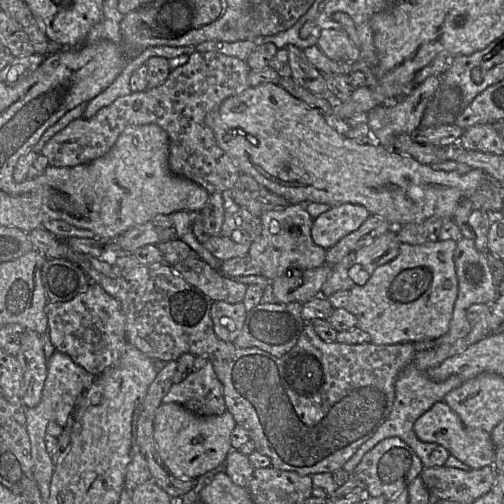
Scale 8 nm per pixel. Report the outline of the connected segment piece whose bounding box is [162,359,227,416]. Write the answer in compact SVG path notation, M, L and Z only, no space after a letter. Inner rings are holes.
M208 359L199 370L194 370L183 381L173 384L162 403L174 402L199 416L221 415L227 408L223 386L213 364Z

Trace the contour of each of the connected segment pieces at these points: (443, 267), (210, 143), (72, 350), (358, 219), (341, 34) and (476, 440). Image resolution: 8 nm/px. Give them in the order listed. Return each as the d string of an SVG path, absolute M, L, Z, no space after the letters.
M452 239L437 240L422 245L401 243L399 254L394 259L376 268L365 284L355 284L351 288L346 309L356 316L357 328L370 335L371 343L391 345L404 342L414 343L425 339L436 340L448 332L458 295L454 262L456 245L457 242Z
M196 51L190 55L186 64L172 70L167 80L160 86L145 91L132 92L100 109L92 118L80 117L72 121L44 145L41 153L48 158L49 165L55 167L74 167L86 164L106 155L128 126L156 124L169 135L169 166L174 174L199 184L209 194L219 192L228 195L241 172L231 158L218 146L214 132L206 125L205 119L207 114L218 108L226 98L249 87L248 75L250 71L247 62L237 57L215 51Z
M95 282L70 301L48 301L45 313L50 341L56 351L68 355L95 377L114 364L126 349L126 318L121 304Z
M359 204L332 206L314 219L311 229L313 242L327 250L357 230L370 216L369 211Z
M323 29L317 45L333 61L357 61L361 58L360 48L352 43L343 29Z
M444 400L436 402L422 414L414 423L413 430L419 440L443 446L449 451L450 455L455 456L461 462L470 466L471 469L494 465L495 452L490 433L481 429L466 427Z

